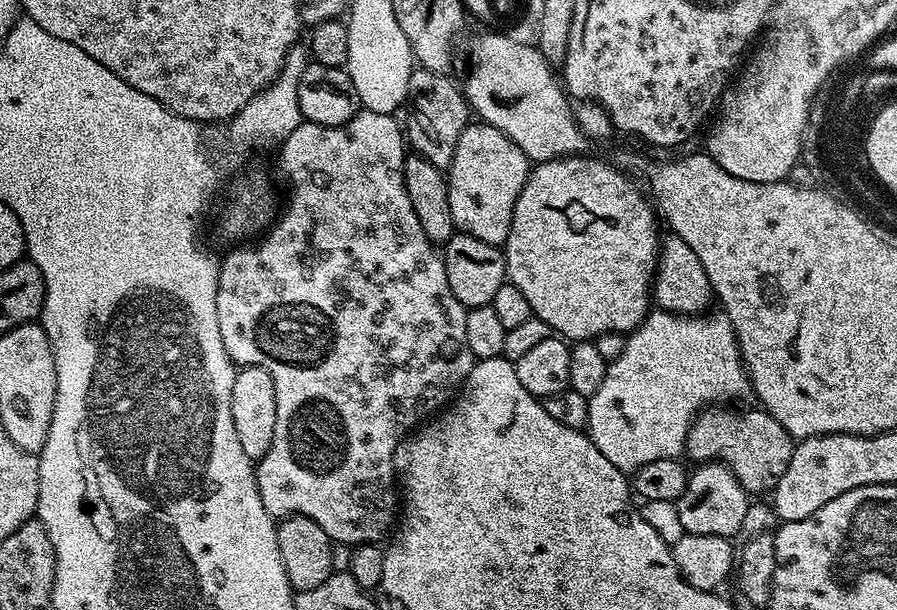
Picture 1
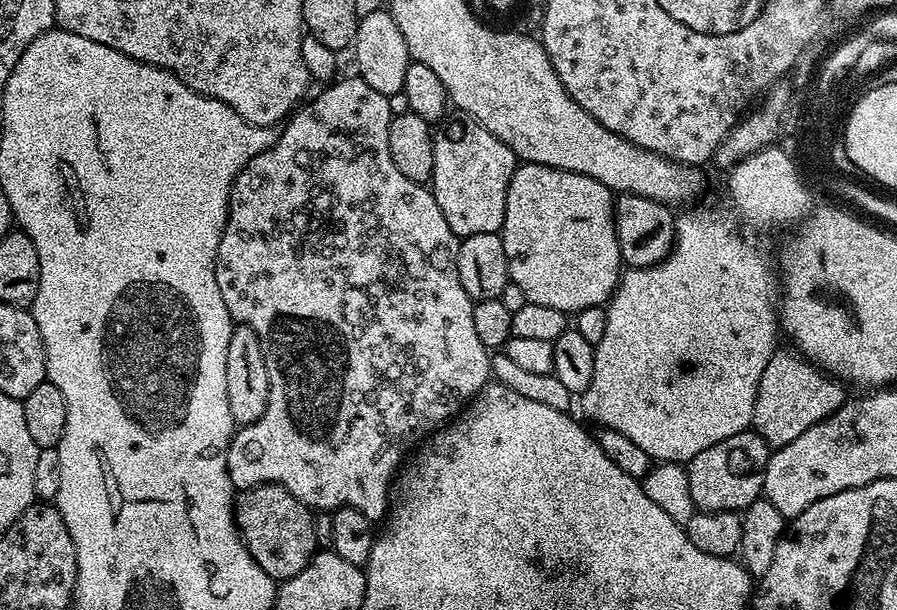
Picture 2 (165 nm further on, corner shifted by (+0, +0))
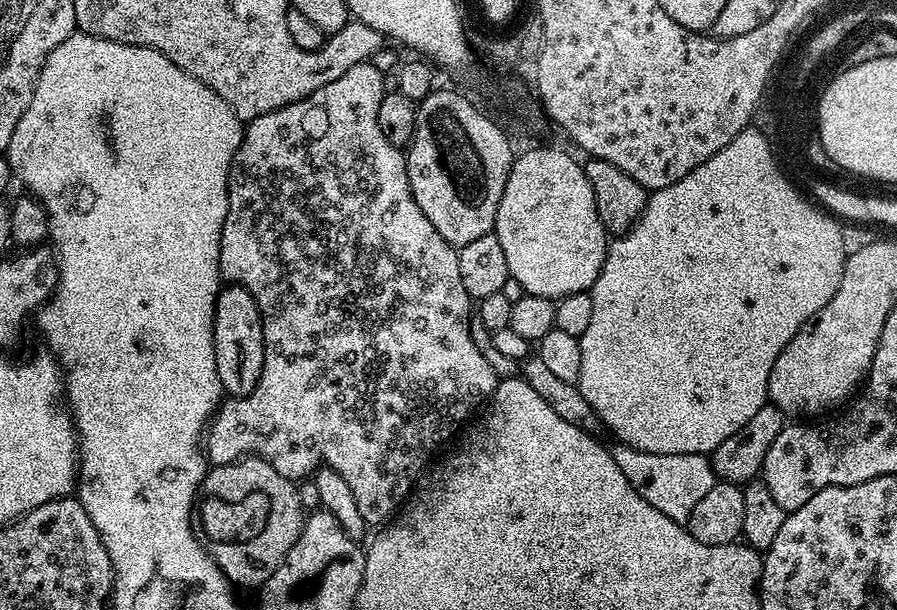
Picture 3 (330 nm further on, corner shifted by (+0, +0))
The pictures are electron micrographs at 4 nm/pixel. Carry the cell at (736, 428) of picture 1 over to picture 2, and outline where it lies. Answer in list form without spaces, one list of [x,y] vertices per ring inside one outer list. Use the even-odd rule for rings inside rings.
[[[795,351],[773,352],[760,379],[756,405],[752,415],[752,428],[772,450],[794,442],[802,430],[810,430],[819,420],[824,420],[845,404],[845,385],[809,364]]]

